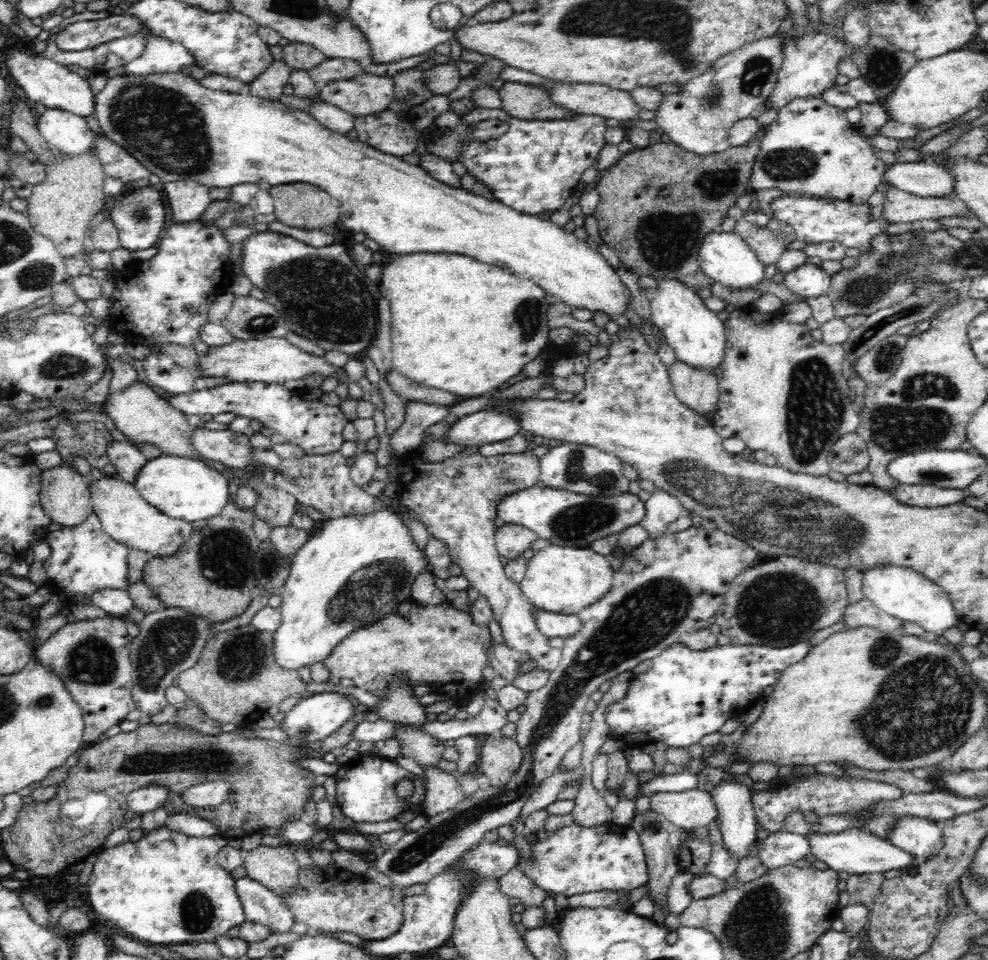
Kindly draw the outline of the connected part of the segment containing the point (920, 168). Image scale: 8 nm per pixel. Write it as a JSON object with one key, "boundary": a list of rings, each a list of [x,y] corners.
{"boundary":[[[896,162],[885,170],[884,182],[922,198],[956,194],[954,175],[936,162]]]}

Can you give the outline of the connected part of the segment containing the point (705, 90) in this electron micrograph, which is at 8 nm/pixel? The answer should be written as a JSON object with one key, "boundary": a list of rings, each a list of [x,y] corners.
{"boundary":[[[793,25],[789,34],[764,37],[751,41],[751,44],[724,53],[715,60],[707,72],[690,78],[682,84],[682,92],[666,94],[658,108],[654,110],[655,120],[663,132],[670,136],[672,143],[681,146],[686,152],[708,155],[724,152],[730,148],[728,130],[738,120],[750,114],[774,91],[778,70],[783,64],[784,42],[794,39],[800,27]]]}

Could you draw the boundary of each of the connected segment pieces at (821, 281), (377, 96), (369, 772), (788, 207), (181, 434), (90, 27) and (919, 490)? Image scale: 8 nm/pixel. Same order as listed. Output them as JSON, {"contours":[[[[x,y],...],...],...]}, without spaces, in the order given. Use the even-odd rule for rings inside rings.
{"contours":[[[[804,263],[796,270],[787,272],[783,282],[794,294],[813,299],[827,294],[830,290],[831,276],[821,265]]],[[[358,74],[331,81],[321,89],[321,101],[336,106],[355,118],[388,110],[394,99],[394,78]]],[[[359,754],[340,765],[340,768],[333,775],[336,780],[336,799],[341,811],[348,819],[354,822],[386,822],[397,817],[397,814],[405,810],[418,809],[422,800],[426,800],[424,785],[408,770],[402,770],[394,759],[374,756],[372,754]],[[407,778],[413,784],[413,793],[408,800],[401,800],[394,791],[398,780]]],[[[784,195],[775,198],[770,204],[772,216],[790,225],[795,232],[795,238],[804,240],[807,244],[820,244],[824,241],[841,242],[847,249],[858,248],[860,252],[873,251],[872,240],[882,234],[890,225],[890,221],[882,216],[870,219],[869,204],[854,204],[848,200],[816,198],[798,195]]],[[[135,381],[134,384],[127,385],[124,389],[118,389],[110,393],[106,398],[104,412],[112,418],[115,428],[122,432],[133,444],[154,444],[154,446],[160,448],[162,455],[190,457],[198,461],[204,460],[204,457],[192,445],[192,430],[194,430],[194,427],[186,421],[186,415],[169,404],[167,399],[160,397],[146,382]]],[[[110,14],[104,19],[79,21],[68,25],[57,35],[57,46],[64,52],[80,52],[106,44],[110,40],[136,35],[141,31],[134,15]]],[[[900,483],[891,492],[902,504],[920,508],[938,508],[962,502],[967,494],[964,489],[938,488],[932,485]]]]}

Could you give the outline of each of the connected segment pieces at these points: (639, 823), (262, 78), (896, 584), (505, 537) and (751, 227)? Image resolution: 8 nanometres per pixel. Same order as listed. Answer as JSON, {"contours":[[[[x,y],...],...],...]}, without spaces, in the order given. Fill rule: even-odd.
{"contours":[[[[647,810],[645,812],[637,812],[633,821],[629,825],[630,828],[638,833],[639,839],[642,841],[642,848],[647,856],[648,869],[650,872],[649,882],[646,884],[647,893],[650,900],[653,901],[655,908],[663,908],[664,914],[671,914],[668,908],[668,890],[672,884],[674,874],[679,870],[677,866],[676,851],[678,845],[683,841],[687,835],[683,829],[670,822],[663,814],[655,810]]],[[[282,59],[275,62],[262,72],[251,84],[248,94],[257,96],[264,100],[281,101],[284,95],[284,86],[289,84],[292,68],[284,63]]],[[[878,564],[864,570],[862,574],[864,597],[898,620],[916,622],[926,632],[931,632],[936,637],[942,636],[945,630],[956,626],[960,621],[947,593],[943,592],[938,584],[934,584],[921,573],[914,572],[913,569],[906,568],[906,566]]],[[[507,524],[495,532],[495,546],[498,555],[510,560],[515,560],[530,549],[532,544],[539,539],[533,531],[518,524]]],[[[743,217],[736,222],[733,232],[738,233],[738,236],[741,236],[746,244],[750,245],[764,266],[776,264],[787,249],[786,246],[778,242],[777,236],[770,228],[752,224],[752,222],[744,220]]]]}

